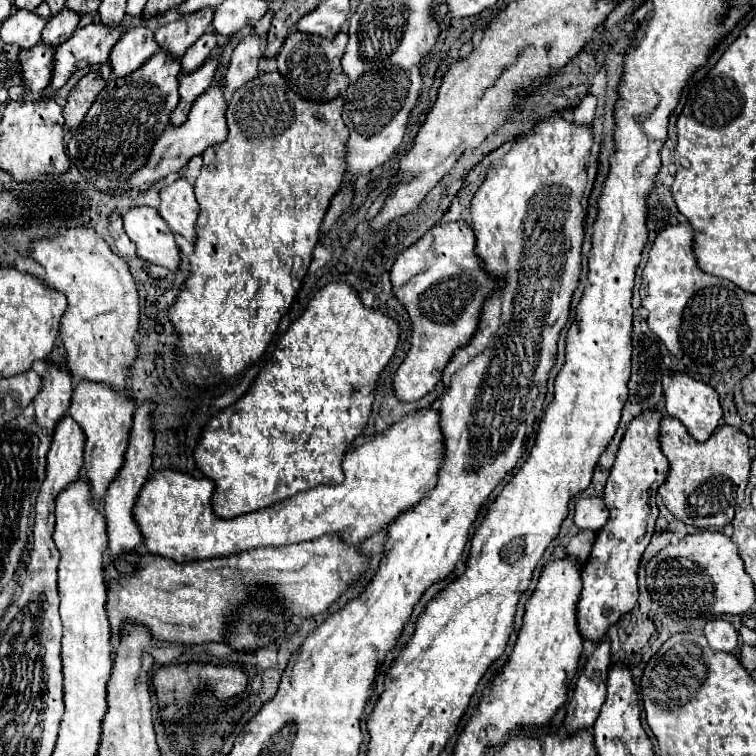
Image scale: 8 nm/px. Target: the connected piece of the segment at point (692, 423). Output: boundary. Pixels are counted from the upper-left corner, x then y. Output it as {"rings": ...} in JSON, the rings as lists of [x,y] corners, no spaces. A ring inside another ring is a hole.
{"rings":[[[664,371],[662,387],[664,387],[668,415],[680,419],[686,425],[688,433],[696,441],[706,441],[722,419],[722,407],[720,407],[720,401],[718,401],[718,393],[710,385],[696,381],[696,379],[688,377],[686,373],[678,373],[678,371]]]}

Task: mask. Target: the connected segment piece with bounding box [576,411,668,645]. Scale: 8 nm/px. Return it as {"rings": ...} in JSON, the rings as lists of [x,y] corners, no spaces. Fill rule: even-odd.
{"rings":[[[658,411],[638,415],[624,433],[614,467],[604,487],[604,503],[610,511],[608,523],[596,533],[596,541],[588,561],[582,565],[582,593],[576,605],[578,629],[586,641],[594,645],[606,637],[618,619],[630,613],[638,601],[638,561],[650,543],[658,517],[656,489],[668,475],[668,459],[658,445]]]}

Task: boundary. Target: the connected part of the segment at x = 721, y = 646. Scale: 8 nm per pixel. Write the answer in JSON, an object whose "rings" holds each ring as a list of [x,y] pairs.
{"rings":[[[712,619],[704,625],[704,635],[708,639],[708,645],[716,651],[734,651],[738,645],[738,633],[732,623],[724,619]]]}

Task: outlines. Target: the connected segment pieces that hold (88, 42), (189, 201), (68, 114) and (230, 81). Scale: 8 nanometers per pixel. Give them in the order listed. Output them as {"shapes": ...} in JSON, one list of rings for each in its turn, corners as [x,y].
{"shapes":[[[[100,23],[86,25],[82,29],[76,29],[74,35],[56,47],[54,51],[54,71],[50,85],[42,91],[42,97],[54,97],[54,93],[66,85],[70,75],[78,69],[106,63],[110,49],[120,39],[122,29],[116,27],[116,31],[104,31]]],[[[176,179],[160,189],[158,213],[174,233],[180,233],[190,243],[196,243],[196,219],[200,215],[194,189],[186,179]]],[[[88,73],[74,85],[74,89],[68,95],[68,103],[64,107],[64,119],[68,129],[74,129],[82,123],[88,107],[94,103],[94,99],[104,89],[104,85],[106,83],[96,73]]],[[[250,33],[246,39],[238,43],[232,53],[232,61],[228,71],[222,77],[226,87],[226,95],[230,97],[238,87],[258,75],[258,61],[262,57],[262,39],[256,33]]]]}

